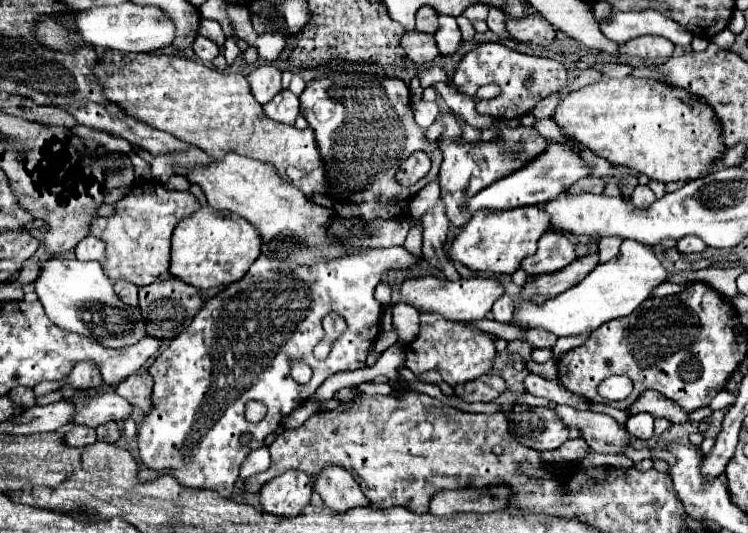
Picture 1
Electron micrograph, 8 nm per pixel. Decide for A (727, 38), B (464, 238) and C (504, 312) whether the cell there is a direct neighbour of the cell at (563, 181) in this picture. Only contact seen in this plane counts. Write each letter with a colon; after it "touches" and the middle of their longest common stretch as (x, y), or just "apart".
A: apart
B: touches (502, 210)
C: apart

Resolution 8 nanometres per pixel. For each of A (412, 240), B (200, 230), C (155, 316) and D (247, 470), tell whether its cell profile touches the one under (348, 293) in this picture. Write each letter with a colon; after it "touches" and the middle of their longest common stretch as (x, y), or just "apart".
A: touches (410, 251)
B: touches (244, 274)
C: touches (191, 321)
D: touches (247, 457)

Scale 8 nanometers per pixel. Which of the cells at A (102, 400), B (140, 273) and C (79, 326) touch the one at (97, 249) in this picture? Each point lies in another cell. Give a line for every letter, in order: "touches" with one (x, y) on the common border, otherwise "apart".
A: apart
B: touches (105, 245)
C: touches (87, 260)

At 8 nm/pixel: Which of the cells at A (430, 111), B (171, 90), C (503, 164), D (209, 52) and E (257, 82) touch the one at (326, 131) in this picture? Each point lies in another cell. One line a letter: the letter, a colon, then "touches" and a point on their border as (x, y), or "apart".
A: touches (414, 118)
B: touches (321, 157)
C: touches (440, 153)
D: apart
E: apart

